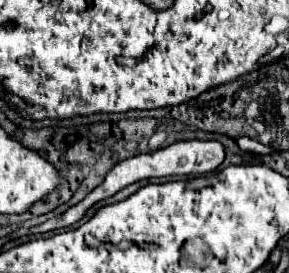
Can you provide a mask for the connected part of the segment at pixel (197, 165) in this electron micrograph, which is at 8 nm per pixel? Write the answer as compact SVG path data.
M192 139L192 141L176 141L168 147L162 147L162 149L156 149L152 153L140 153L140 155L134 155L130 159L124 159L120 163L116 163L112 167L112 171L106 175L104 183L98 185L92 193L86 195L86 199L82 199L78 205L70 207L66 213L62 213L60 217L54 217L38 227L32 227L28 229L28 233L36 235L36 233L48 233L48 231L56 231L56 229L62 229L62 227L70 227L74 225L76 221L80 221L86 211L98 203L98 201L104 201L108 197L112 197L114 193L118 193L120 189L140 181L140 179L152 179L152 177L170 177L170 175L200 175L200 173L208 173L208 171L214 171L220 163L224 161L224 147L220 141L216 139L208 139L208 141L202 141L202 139Z

